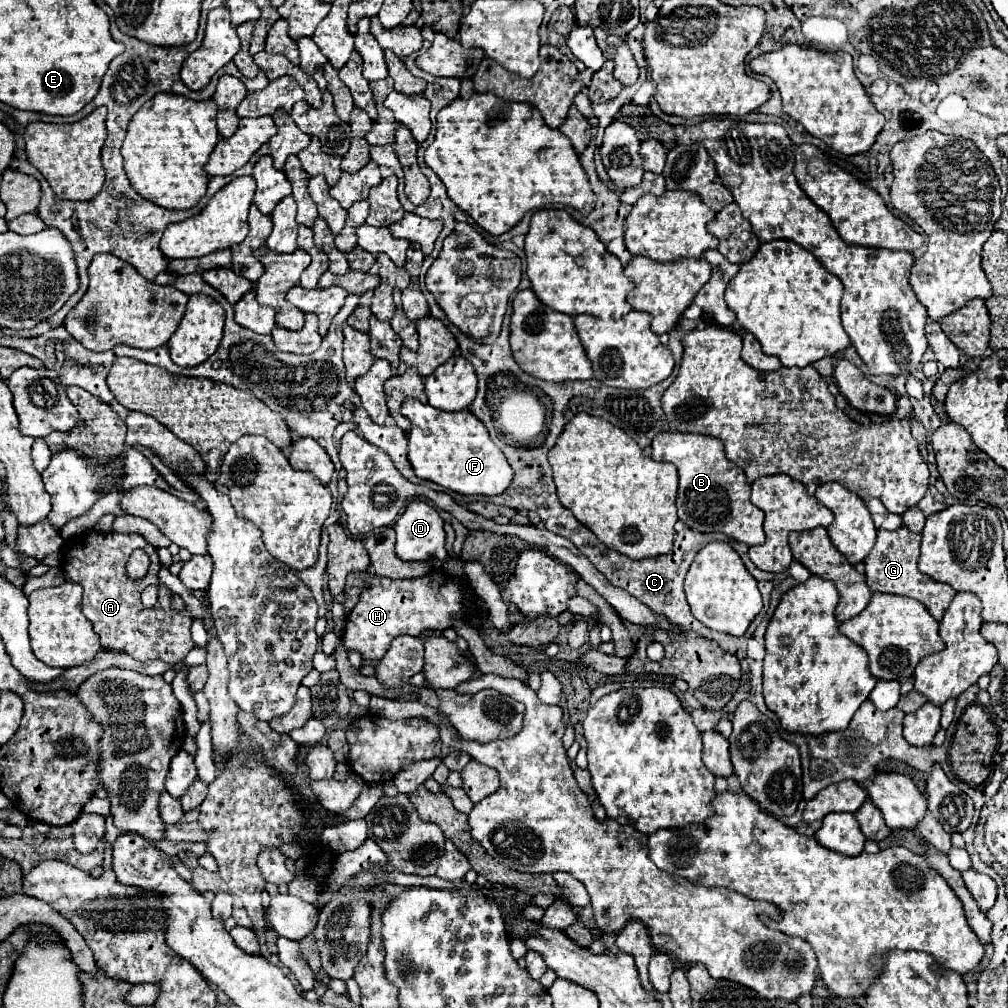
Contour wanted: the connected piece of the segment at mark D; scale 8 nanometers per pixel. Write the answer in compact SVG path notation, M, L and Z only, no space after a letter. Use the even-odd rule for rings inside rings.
M421 500L409 502L401 518L395 522L395 552L401 560L447 560L443 518L433 506Z

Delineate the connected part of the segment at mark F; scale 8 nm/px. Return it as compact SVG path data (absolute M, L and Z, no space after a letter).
M405 400L401 414L411 420L407 458L419 478L471 496L497 496L507 490L513 480L513 470L489 438L487 428L469 410L443 412L419 400Z

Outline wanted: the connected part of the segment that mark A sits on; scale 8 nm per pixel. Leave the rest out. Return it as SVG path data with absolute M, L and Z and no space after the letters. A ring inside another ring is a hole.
M87 530L81 536L75 536L69 542L65 542L65 546L61 548L61 556L63 556L61 570L63 570L65 580L79 582L85 590L83 592L83 614L93 622L93 628L99 634L103 648L127 652L139 662L159 658L167 664L181 662L195 648L191 640L193 618L189 614L179 614L171 608L169 598L173 592L169 588L163 586L159 590L159 598L153 608L141 606L141 600L139 600L141 592L151 584L159 584L157 572L161 568L155 548L149 542L145 542L143 536ZM137 548L145 550L151 558L151 566L145 576L145 582L149 584L133 584L125 574L127 558Z

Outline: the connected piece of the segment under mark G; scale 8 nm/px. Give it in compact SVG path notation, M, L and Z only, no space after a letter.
M901 526L895 532L877 530L877 542L875 542L873 550L869 552L869 556L865 558L865 578L867 578L867 586L873 592L899 594L899 596L913 598L913 600L925 604L925 608L931 612L931 616L939 622L957 592L949 584L939 584L939 582L931 580L927 574L919 572L919 568L917 568L919 544L921 544L921 536L915 534L915 532L911 532L905 526Z

